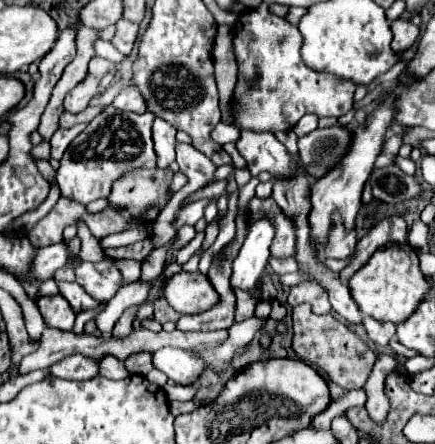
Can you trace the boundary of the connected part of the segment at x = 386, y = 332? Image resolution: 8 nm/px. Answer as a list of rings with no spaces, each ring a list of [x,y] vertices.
[[[364,317],[362,325],[364,325],[370,341],[376,343],[376,345],[382,345],[382,347],[386,347],[388,341],[392,339],[392,335],[396,333],[396,325],[394,323],[382,323],[382,321],[376,321],[372,317]]]

